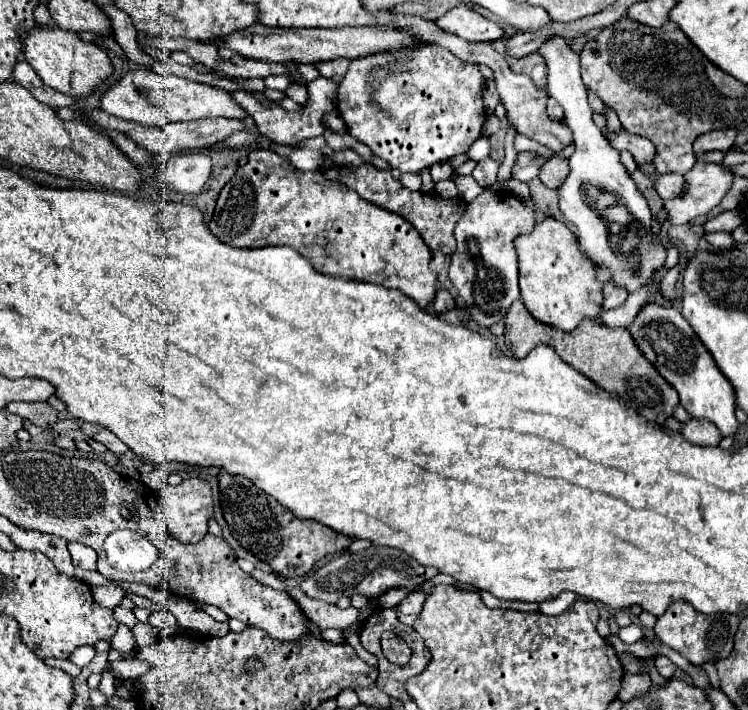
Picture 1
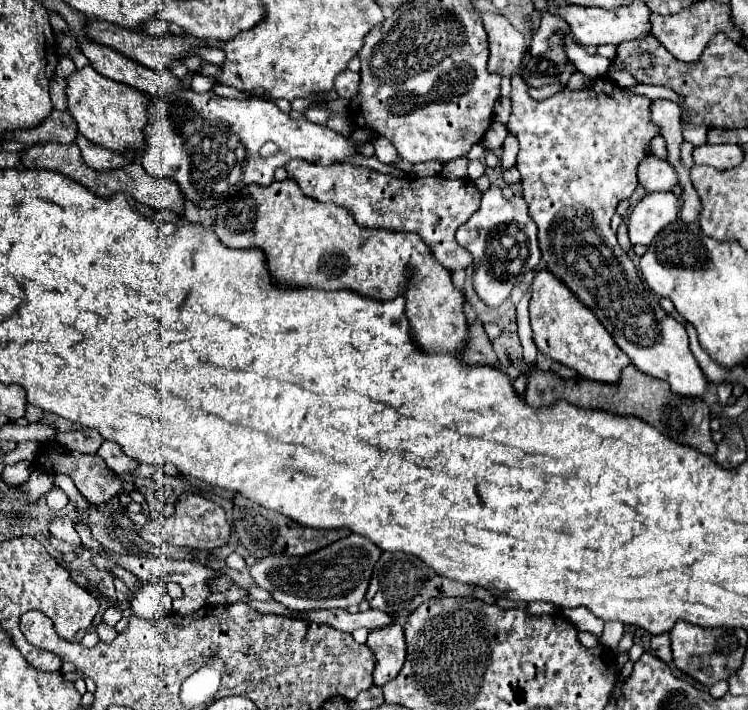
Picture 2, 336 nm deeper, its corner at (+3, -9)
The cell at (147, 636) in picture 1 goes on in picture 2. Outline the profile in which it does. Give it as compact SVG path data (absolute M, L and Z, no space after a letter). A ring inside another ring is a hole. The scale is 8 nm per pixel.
M103 621L95 627L95 631L97 631L97 635L99 635L99 641L103 641L103 643L107 643L107 641L113 641L115 637L117 637L117 631L113 629L113 627L109 627L109 625L105 625Z

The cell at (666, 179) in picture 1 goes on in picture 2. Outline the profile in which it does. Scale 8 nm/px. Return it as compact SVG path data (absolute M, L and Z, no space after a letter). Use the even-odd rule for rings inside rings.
M643 157L641 165L637 167L637 177L649 193L669 191L673 185L677 185L675 169L659 157Z

